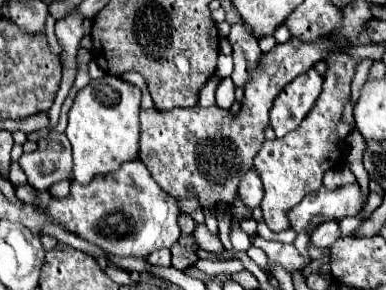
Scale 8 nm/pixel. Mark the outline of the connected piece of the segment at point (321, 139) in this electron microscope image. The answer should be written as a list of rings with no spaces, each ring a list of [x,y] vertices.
[[[335,50],[333,56],[329,56],[325,62],[329,64],[329,70],[325,74],[323,92],[317,98],[313,110],[305,116],[299,128],[289,132],[285,138],[265,140],[259,154],[253,160],[253,166],[257,168],[265,186],[265,198],[261,202],[263,218],[273,232],[281,232],[289,228],[289,220],[285,212],[293,208],[297,202],[301,202],[301,198],[309,190],[317,190],[317,186],[321,186],[325,170],[337,166],[343,160],[345,138],[349,136],[351,130],[349,126],[343,124],[341,112],[351,94],[355,60],[347,56],[347,50]]]

